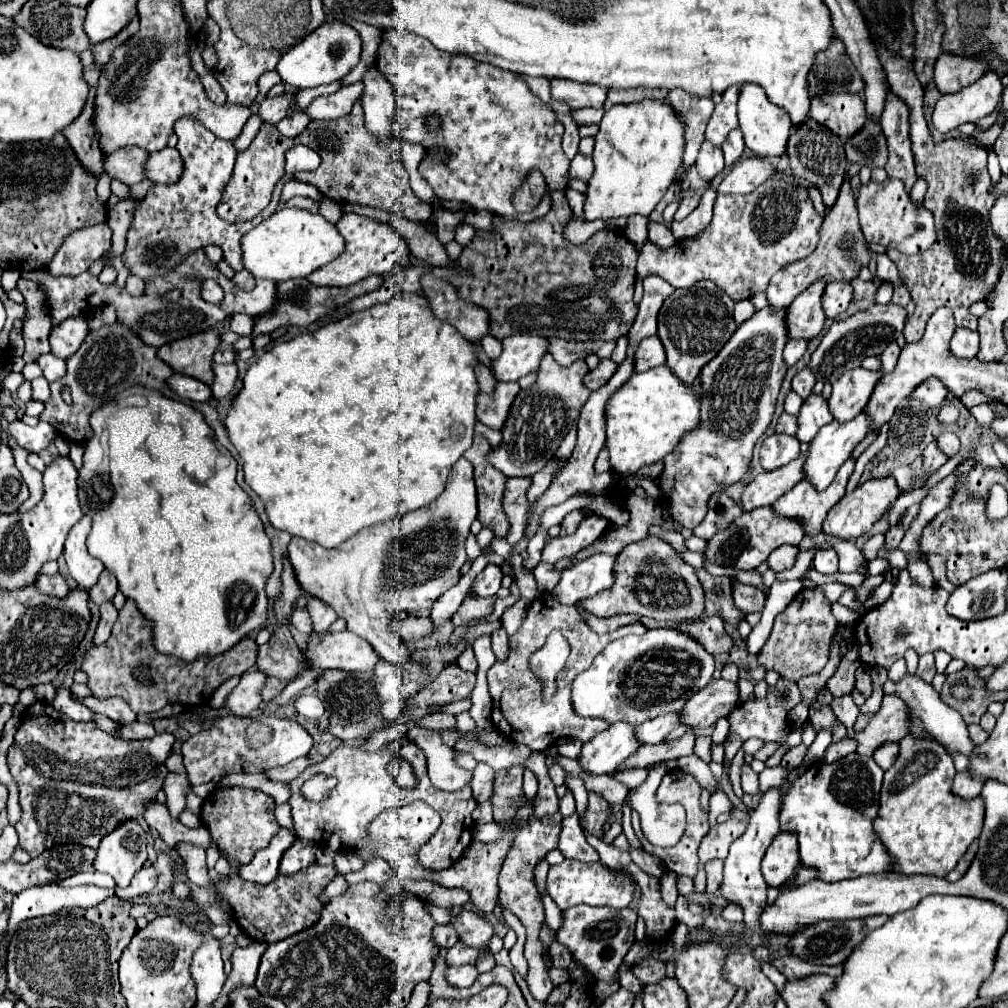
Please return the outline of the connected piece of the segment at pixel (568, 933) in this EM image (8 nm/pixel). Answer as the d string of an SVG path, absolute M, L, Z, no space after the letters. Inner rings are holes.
M576 905L564 911L564 925L556 933L558 943L566 945L572 955L596 977L594 985L594 997L608 997L612 995L620 985L612 983L616 969L620 967L622 959L630 951L634 939L634 925L636 925L636 913L632 909L612 909L612 907L588 907L588 905Z

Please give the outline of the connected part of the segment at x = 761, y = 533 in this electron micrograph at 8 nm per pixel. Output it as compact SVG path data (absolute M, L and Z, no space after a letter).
M760 507L748 513L742 513L738 519L734 519L726 529L718 531L706 545L704 551L704 569L714 577L730 577L734 579L736 571L756 569L760 563L768 559L768 555L780 547L780 545L798 545L804 537L802 525L798 519L786 519L778 517L772 507Z

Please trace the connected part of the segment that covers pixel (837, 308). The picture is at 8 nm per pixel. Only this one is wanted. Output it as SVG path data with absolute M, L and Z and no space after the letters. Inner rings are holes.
M828 283L822 295L822 307L824 307L824 315L834 319L840 313L846 311L846 307L850 305L852 299L852 285L850 283Z

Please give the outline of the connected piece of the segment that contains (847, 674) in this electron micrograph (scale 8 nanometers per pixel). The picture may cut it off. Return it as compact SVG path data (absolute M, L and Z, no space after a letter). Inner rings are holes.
M850 643L850 645L848 645L848 653L844 655L838 671L827 681L826 687L830 689L833 697L850 694L853 691L855 686L852 681L854 681L854 673L856 673L858 667L860 667L858 653L856 653L854 643Z

